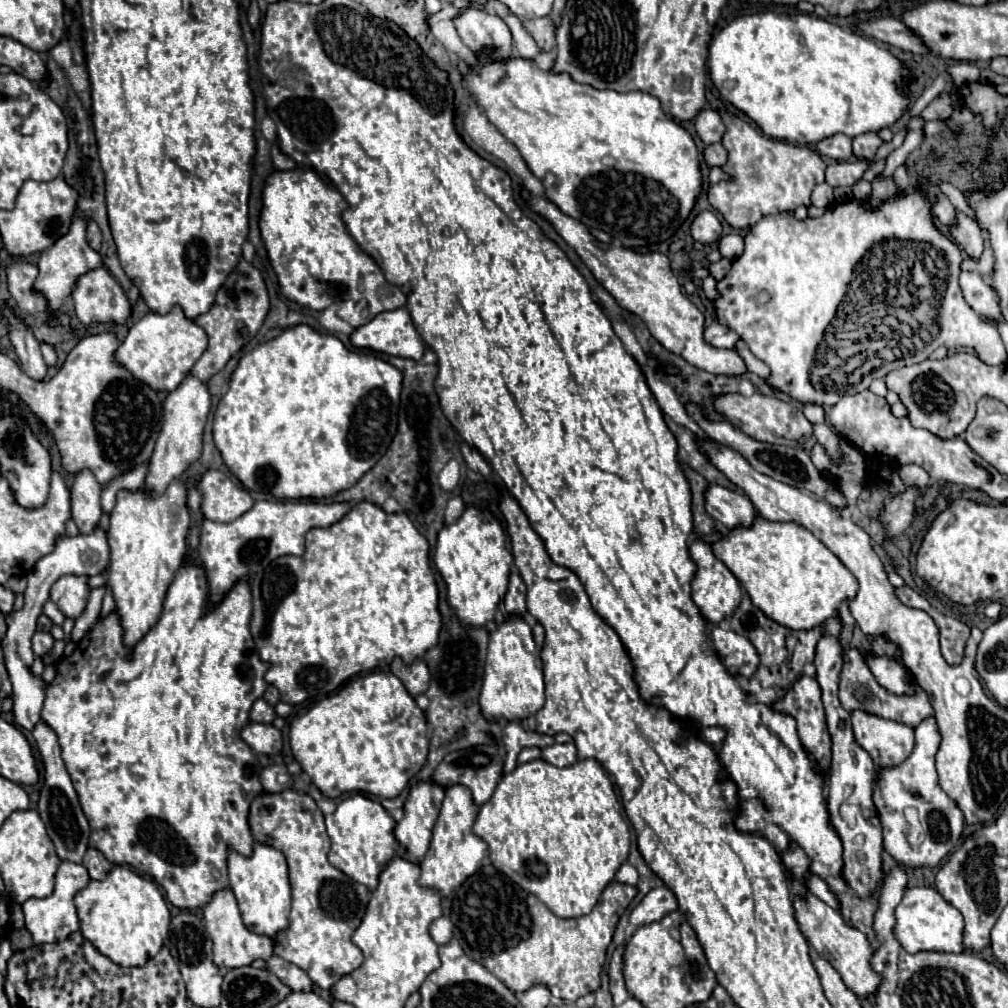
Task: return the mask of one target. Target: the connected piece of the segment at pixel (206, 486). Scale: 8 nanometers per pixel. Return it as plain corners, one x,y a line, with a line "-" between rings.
206,471
198,481
198,491
202,495
200,511
210,521
230,523
254,505
248,491
234,485
222,471

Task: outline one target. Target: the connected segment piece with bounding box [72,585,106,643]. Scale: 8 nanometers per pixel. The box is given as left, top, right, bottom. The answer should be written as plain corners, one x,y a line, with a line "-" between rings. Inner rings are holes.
104,585
92,589
90,599
88,599
88,605
86,605
84,613
76,619
74,629
72,629
72,639
74,639
76,643
78,643
78,641
88,633
88,629
96,623
98,613
100,613
100,605
102,605
102,597
104,597
104,593
106,593
106,587
104,587

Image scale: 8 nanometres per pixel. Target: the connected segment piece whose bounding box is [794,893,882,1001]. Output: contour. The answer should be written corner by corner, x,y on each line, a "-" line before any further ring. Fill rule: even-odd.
808,893
804,899
794,897
794,909
796,909
796,921
800,925
800,931
814,945
814,949
834,965
834,969
840,973
844,985
854,995
870,1001
870,997
876,993
882,977
872,967
874,949
868,943
868,937
860,929
848,925
838,911
834,911
830,905
826,905
812,893

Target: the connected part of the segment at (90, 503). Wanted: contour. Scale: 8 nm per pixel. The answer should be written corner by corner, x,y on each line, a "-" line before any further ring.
82,471
74,477
72,485
72,519
78,525
82,535
94,533
100,523
102,507
100,507
100,491
102,487
94,479
90,471

